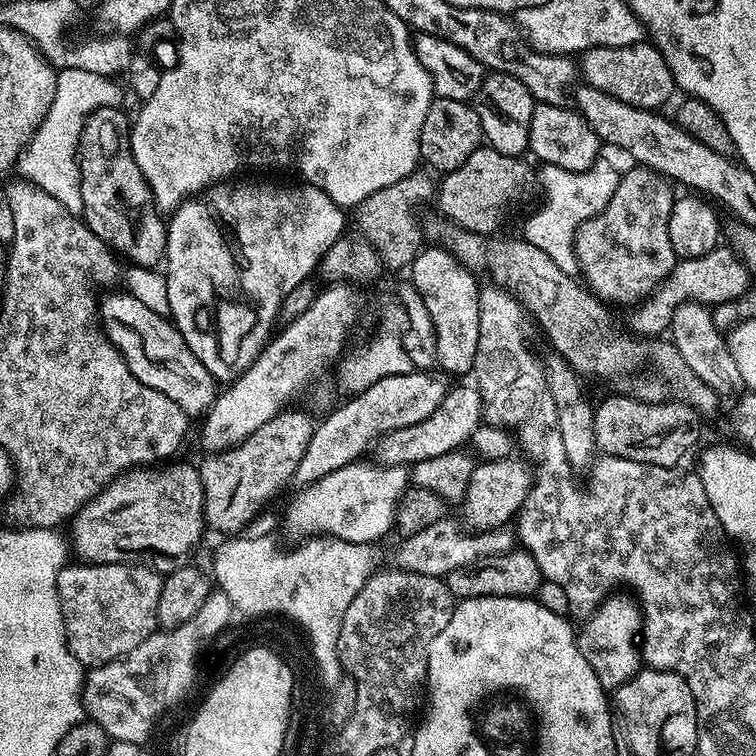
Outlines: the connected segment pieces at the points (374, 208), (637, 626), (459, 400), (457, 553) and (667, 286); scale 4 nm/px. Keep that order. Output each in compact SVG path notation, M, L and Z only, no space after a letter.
M417 170L410 173L406 178L394 182L394 186L386 186L370 198L366 198L361 204L356 205L354 215L356 224L361 228L363 239L375 248L380 256L381 265L388 268L407 269L416 259L417 253L422 248L422 230L418 225L418 216L412 213L412 203L415 200L433 199L434 180L427 176L429 173Z
M613 594L599 604L596 611L583 621L584 624L576 632L576 645L590 662L590 670L594 670L598 682L605 692L612 694L621 688L630 678L634 678L642 667L642 652L632 639L642 632L642 613L639 605L626 594Z
M474 386L449 387L444 401L428 418L423 418L422 422L416 425L390 430L389 433L376 440L374 444L375 463L383 464L386 468L390 466L402 468L422 462L425 458L438 458L438 454L455 452L471 441L474 430L482 423L483 410L480 392Z
M445 518L434 522L434 526L426 526L426 530L418 530L418 534L403 537L399 541L400 549L396 552L395 567L405 572L447 578L450 570L458 570L458 566L466 566L466 562L474 562L483 556L513 551L514 536L507 527L492 528L489 532L477 532L463 530L457 521L456 524L451 518Z
M718 246L710 250L710 254L702 254L702 258L677 262L659 288L633 311L637 312L632 316L632 330L650 338L659 337L669 331L674 312L683 304L725 304L741 296L749 287L750 277L743 262L732 253L731 248Z

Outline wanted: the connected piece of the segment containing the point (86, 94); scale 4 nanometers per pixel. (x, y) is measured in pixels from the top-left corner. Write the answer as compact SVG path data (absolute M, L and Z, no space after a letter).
M59 69L54 90L54 102L46 114L46 118L32 135L31 142L25 146L24 153L18 161L18 172L23 179L36 184L46 194L58 198L66 206L66 210L79 213L81 211L79 195L68 197L68 175L72 178L80 175L78 149L80 134L84 131L84 121L99 108L115 108L121 103L120 88L117 81L110 76L92 74L87 70Z

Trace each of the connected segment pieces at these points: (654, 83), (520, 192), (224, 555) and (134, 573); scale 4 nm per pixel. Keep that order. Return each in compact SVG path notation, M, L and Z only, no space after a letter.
M641 42L617 48L589 48L578 60L578 72L585 84L594 86L599 92L610 94L631 108L660 110L677 91L676 80L666 66L666 58L651 42Z
M487 146L476 148L456 171L443 175L436 190L441 215L480 235L493 235L520 204L526 203L538 186L538 174L518 156L504 155Z
M260 536L257 540L244 540L240 541L240 538L228 538L225 544L220 544L216 548L216 553L212 556L212 572L211 575L214 577L214 584L219 591L223 592L226 598L229 599L229 602L232 604L233 609L237 613L242 612L253 612L257 618L264 618L269 614L272 614L277 609L282 610L282 614L291 613L292 616L300 617L300 620L303 620L304 624L308 625L308 628L312 631L312 636L315 637L316 643L316 657L320 658L320 664L324 666L324 671L326 674L329 674L329 683L327 685L327 689L331 689L334 687L336 683L342 679L341 676L341 666L340 666L340 655L338 654L338 646L336 643L338 642L338 638L340 637L340 627L342 626L342 622L344 621L344 615L346 614L346 610L350 610L350 602L354 602L354 594L358 594L358 590L362 590L362 586L372 577L372 573L374 571L374 567L376 565L376 554L373 551L372 544L351 544L350 542L346 542L345 540L333 540L331 538L308 538L303 541L304 544L301 548L296 548L293 552L275 552L272 549L272 544L267 540L266 537Z
M72 562L61 568L56 573L56 589L64 619L64 633L68 635L68 648L74 658L78 658L85 669L97 668L127 656L138 642L157 631L161 583L161 573L144 562Z

